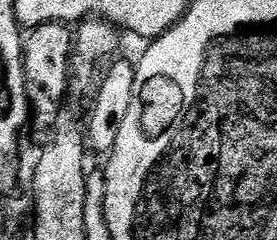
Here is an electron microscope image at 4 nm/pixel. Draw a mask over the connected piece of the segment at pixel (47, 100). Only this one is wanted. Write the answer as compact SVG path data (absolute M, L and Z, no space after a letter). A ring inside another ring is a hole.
M45 22L43 26L35 26L29 31L22 52L26 73L26 96L30 99L33 117L38 117L38 122L42 126L49 127L57 123L60 117L62 97L67 97L68 94L71 57L72 30L69 25Z

